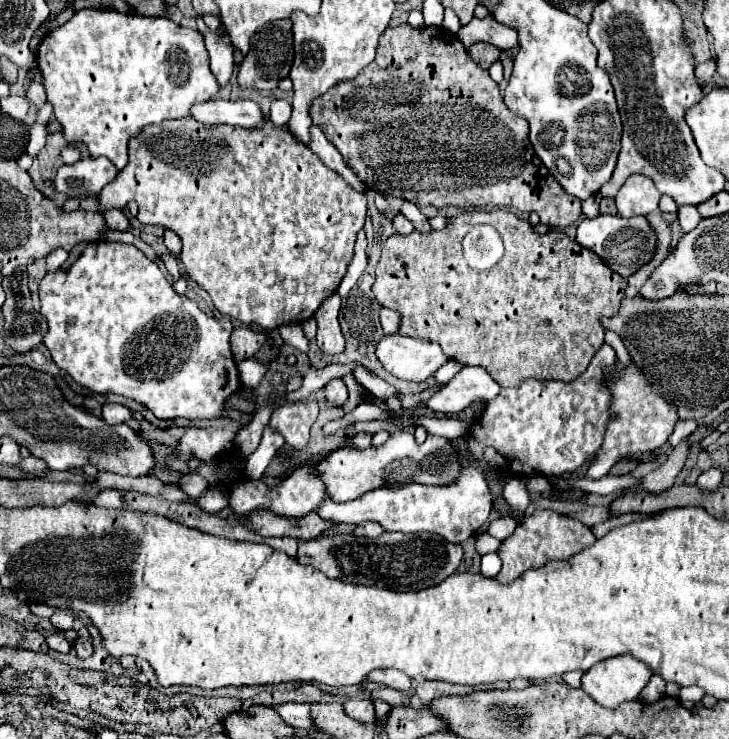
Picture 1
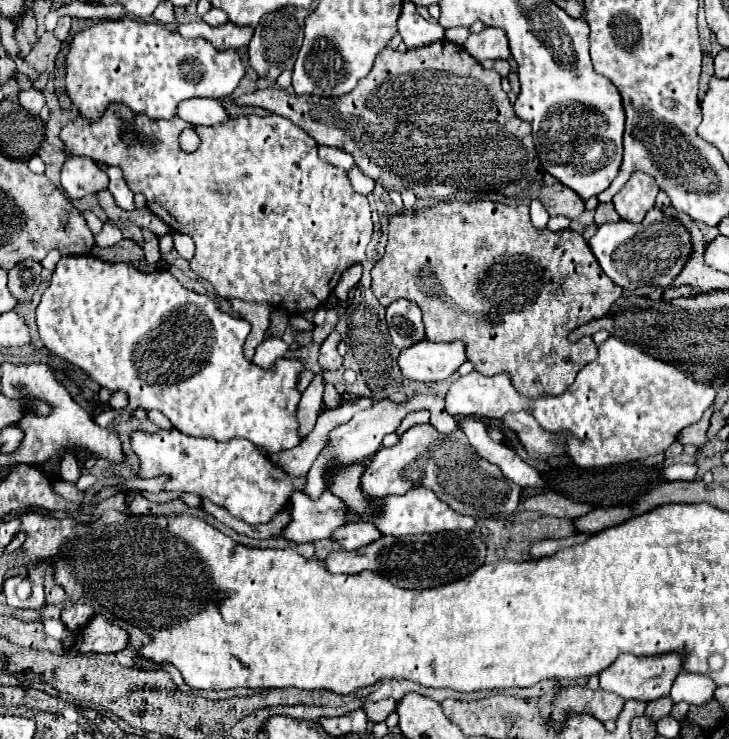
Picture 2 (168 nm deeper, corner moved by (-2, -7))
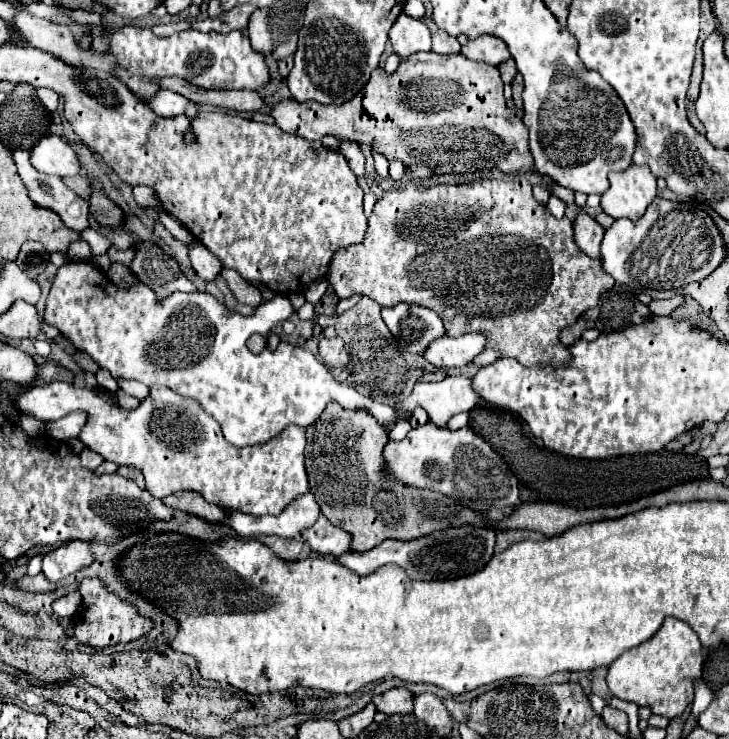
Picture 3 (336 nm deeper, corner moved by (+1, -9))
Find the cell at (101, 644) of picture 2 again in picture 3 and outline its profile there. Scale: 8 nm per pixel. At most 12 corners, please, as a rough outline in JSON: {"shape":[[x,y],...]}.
{"shape":[[80,583],[74,637],[94,649],[126,645],[152,621],[110,595]]}

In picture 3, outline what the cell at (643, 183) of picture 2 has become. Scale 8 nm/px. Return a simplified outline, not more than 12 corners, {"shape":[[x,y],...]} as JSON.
{"shape":[[648,165],[610,173],[602,211],[638,221],[656,199]]}

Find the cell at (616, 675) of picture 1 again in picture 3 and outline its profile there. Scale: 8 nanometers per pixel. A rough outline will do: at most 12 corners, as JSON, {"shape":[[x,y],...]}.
{"shape":[[684,621],[608,667],[614,697],[676,717],[702,645]]}

